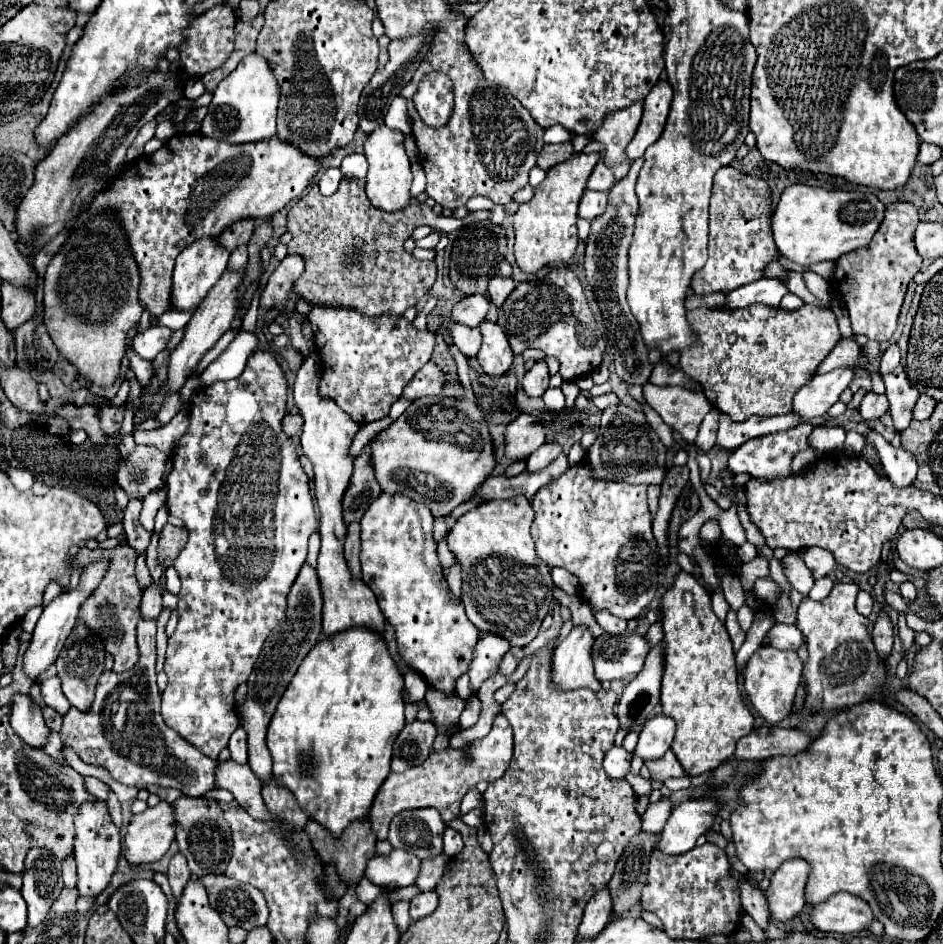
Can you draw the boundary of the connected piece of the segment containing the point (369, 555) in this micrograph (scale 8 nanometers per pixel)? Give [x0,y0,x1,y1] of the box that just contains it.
[362,494,478,694]

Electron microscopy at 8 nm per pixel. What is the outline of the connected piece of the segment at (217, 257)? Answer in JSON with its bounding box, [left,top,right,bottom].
[172,238,228,312]

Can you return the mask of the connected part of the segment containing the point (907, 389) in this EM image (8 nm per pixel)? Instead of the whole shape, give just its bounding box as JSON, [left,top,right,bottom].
[884,366,920,432]

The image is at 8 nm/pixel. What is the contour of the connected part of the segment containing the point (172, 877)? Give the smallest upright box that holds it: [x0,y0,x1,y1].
[168,852,192,904]

